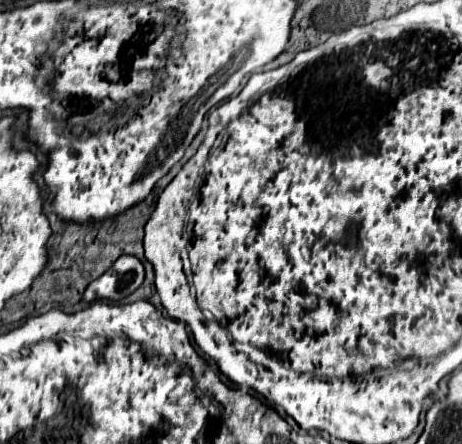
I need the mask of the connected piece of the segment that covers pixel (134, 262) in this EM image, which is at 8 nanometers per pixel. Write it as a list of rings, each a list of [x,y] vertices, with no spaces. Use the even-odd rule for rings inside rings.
[[[118,257],[114,261],[114,265],[100,275],[98,279],[94,279],[82,299],[86,303],[94,303],[98,299],[108,299],[108,301],[120,301],[124,297],[128,297],[130,293],[134,293],[144,281],[144,267],[136,257]]]

